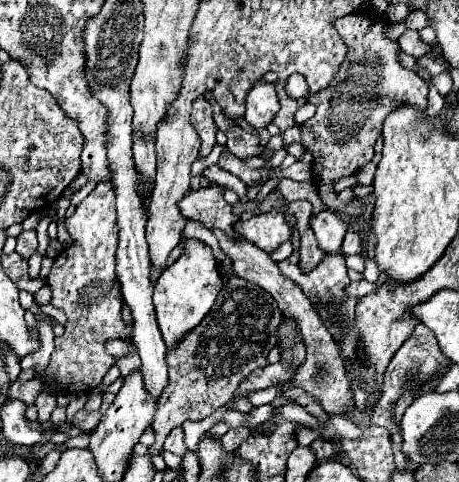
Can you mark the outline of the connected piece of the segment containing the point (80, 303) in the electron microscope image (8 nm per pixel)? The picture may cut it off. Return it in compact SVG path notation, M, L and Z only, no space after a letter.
M108 182L98 184L96 190L92 190L90 196L76 208L74 216L66 218L64 226L74 242L54 260L48 286L52 290L52 304L64 310L68 324L64 334L56 338L56 348L50 364L42 372L42 380L50 376L62 390L90 392L116 364L116 356L106 352L106 342L114 338L124 340L132 334L132 324L122 320L124 298L120 294L120 282L116 282L114 270L118 226L112 186Z

